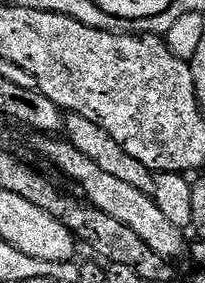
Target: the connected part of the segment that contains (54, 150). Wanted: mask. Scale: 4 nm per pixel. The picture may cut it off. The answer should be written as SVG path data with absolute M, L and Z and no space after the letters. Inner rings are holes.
M41 137L38 138L37 151L50 163L53 167L58 167L63 174L69 175L69 179L73 183L77 183L76 190L94 207L98 207L103 213L107 213L107 217L115 217L115 221L123 221L123 225L127 225L139 236L139 241L143 241L143 245L147 245L150 249L155 249L155 253L159 253L159 257L170 261L177 261L181 254L186 254L187 243L185 247L186 232L182 228L172 223L163 212L159 210L159 205L155 205L152 194L147 191L135 189L135 185L127 185L120 179L107 173L104 169L99 169L99 165L95 165L95 161L91 161L91 157L86 157L84 153L79 153L79 149L75 149L75 145L71 145L68 139L64 137Z

